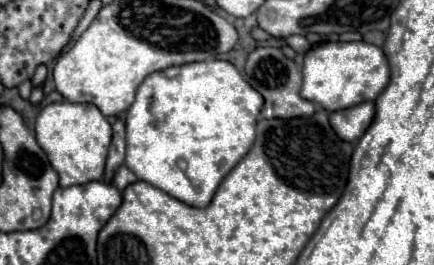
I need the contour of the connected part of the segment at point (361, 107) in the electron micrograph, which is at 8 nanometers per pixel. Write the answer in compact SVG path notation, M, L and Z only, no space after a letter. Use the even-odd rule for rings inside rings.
M362 102L358 106L352 106L340 112L332 112L330 122L336 134L340 134L340 138L344 138L346 142L354 142L362 138L364 130L368 130L374 118L374 112L376 112L374 102Z

